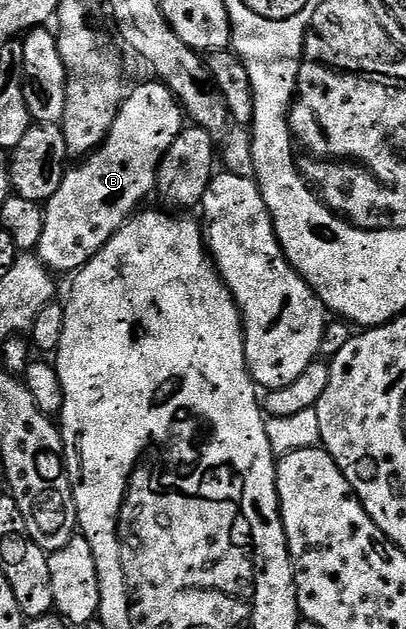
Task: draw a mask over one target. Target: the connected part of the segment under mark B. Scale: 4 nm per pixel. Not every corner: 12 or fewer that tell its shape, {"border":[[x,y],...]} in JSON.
{"border":[[149,79],[43,205],[38,259],[75,274],[132,219],[186,127]]}

